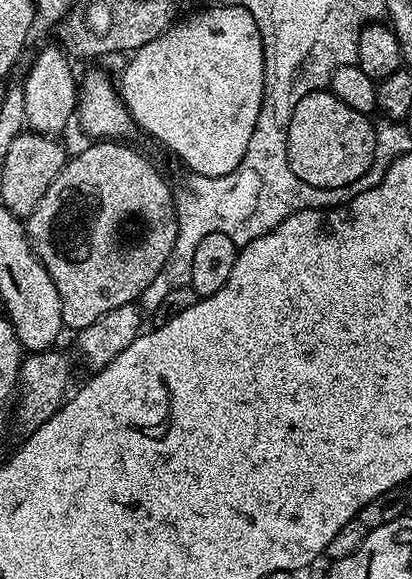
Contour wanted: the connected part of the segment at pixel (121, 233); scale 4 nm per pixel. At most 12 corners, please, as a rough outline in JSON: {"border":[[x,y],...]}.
{"border":[[116,139],[68,157],[26,218],[64,329],[133,304],[178,205]]}

